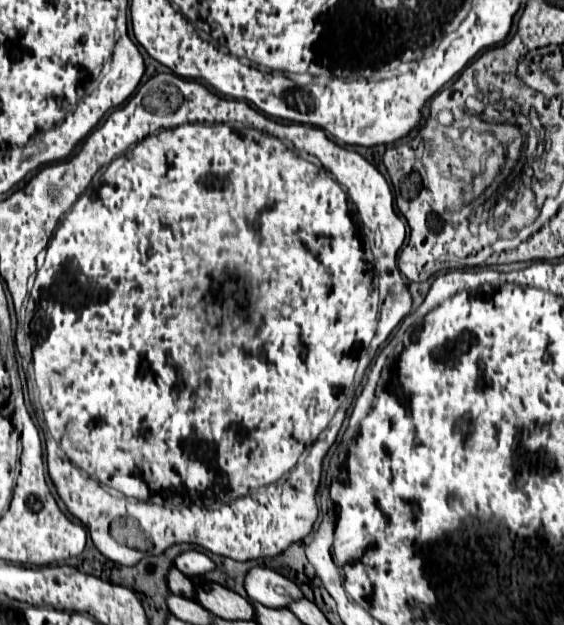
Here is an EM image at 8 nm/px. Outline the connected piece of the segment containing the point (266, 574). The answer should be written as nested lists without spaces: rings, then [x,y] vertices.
[[[251,568],[245,578],[245,590],[249,600],[267,608],[289,608],[291,602],[303,598],[295,582],[269,568]]]

